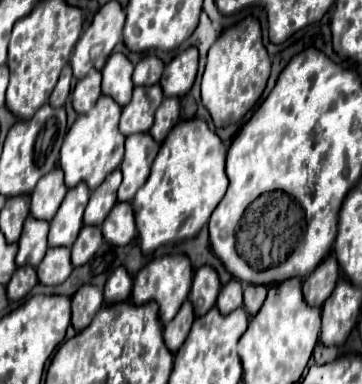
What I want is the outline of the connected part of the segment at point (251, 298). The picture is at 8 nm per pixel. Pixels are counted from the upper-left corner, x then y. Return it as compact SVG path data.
M244 284L244 310L250 316L254 316L260 310L260 306L262 306L262 302L266 298L266 292L268 292L268 286Z

